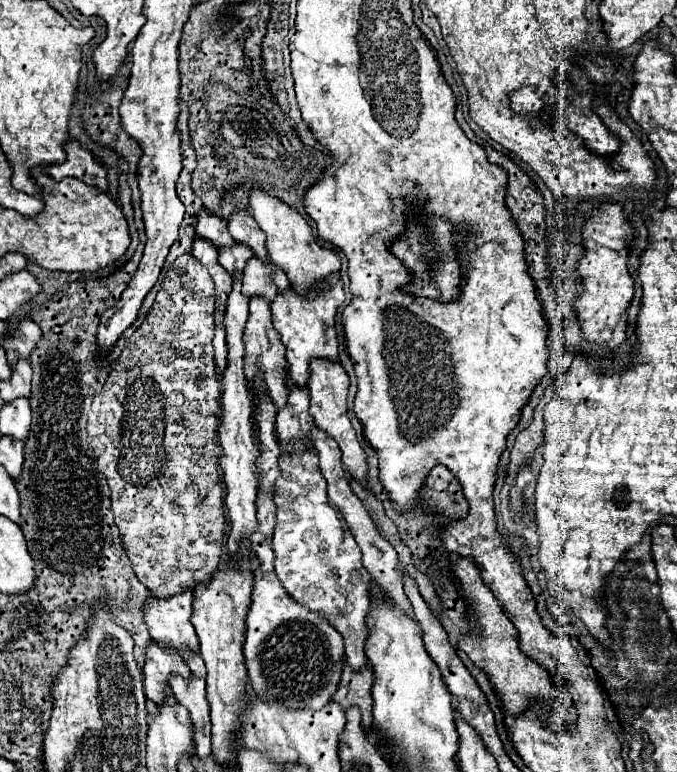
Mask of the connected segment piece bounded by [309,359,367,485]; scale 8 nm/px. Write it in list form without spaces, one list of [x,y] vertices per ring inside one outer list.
[[[313,359],[311,363],[311,379],[309,379],[309,387],[311,387],[311,409],[309,413],[313,415],[315,423],[319,429],[323,429],[329,437],[333,437],[337,441],[337,445],[343,451],[343,465],[345,471],[349,473],[349,477],[353,481],[359,481],[361,485],[367,485],[367,455],[363,451],[363,447],[359,445],[357,437],[355,437],[355,429],[347,417],[347,391],[349,391],[349,377],[345,373],[345,369],[341,367],[341,363],[331,363],[327,359]]]

